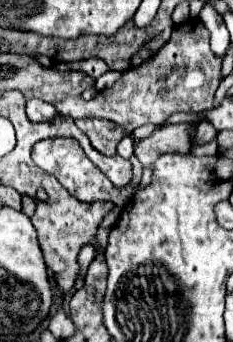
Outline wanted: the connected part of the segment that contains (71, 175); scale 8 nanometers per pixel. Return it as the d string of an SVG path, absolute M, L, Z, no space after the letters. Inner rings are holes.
M51 137L51 139L43 139L33 147L33 161L47 173L55 175L59 179L59 183L79 201L85 203L93 203L93 201L111 201L115 205L125 205L131 195L135 193L139 181L131 183L129 187L115 187L83 153L83 149L79 147L79 143L71 137Z

